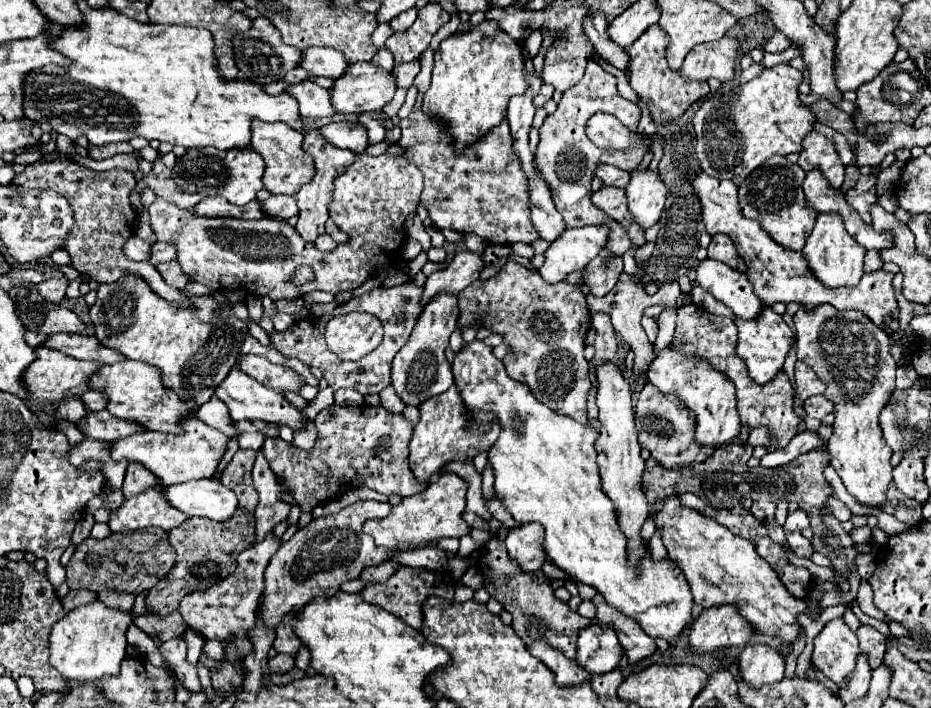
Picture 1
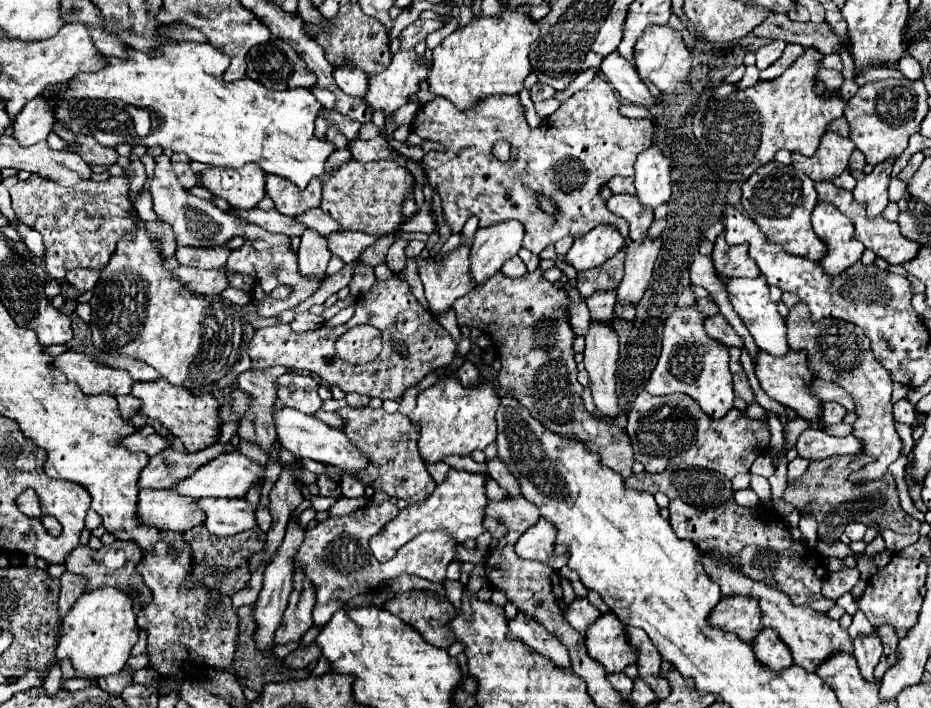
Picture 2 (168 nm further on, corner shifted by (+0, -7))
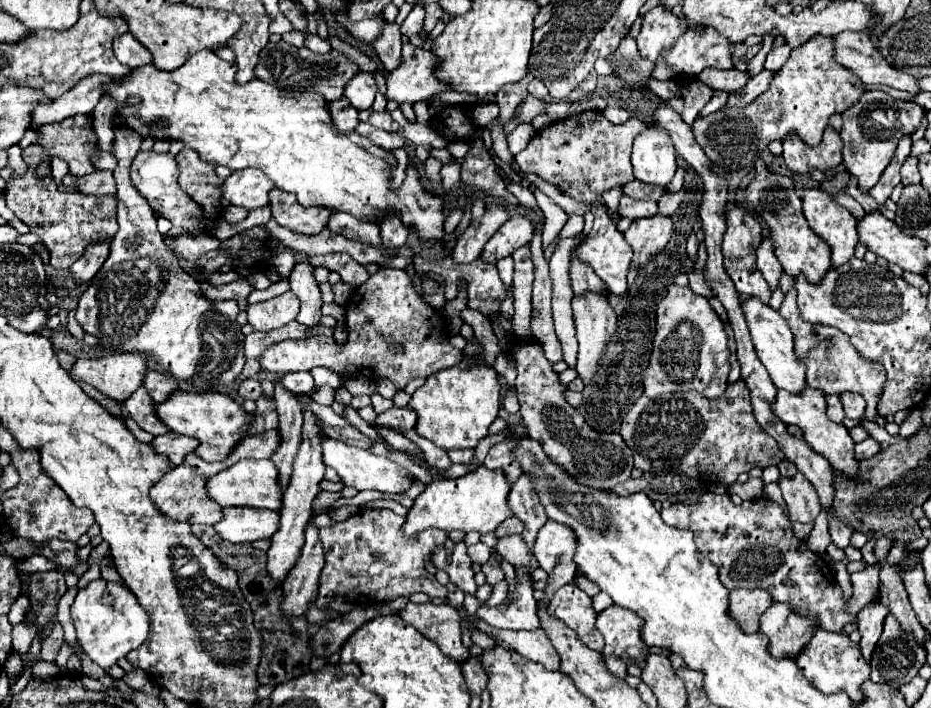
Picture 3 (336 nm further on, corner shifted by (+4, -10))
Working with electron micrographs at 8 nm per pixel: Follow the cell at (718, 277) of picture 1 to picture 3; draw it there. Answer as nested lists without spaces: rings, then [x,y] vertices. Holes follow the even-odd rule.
[[[748,297],[742,301],[742,311],[758,353],[758,359],[766,365],[772,381],[776,387],[782,387],[786,391],[802,391],[806,385],[806,367],[798,361],[798,357],[794,355],[794,343],[792,343],[792,331],[788,329],[786,321],[782,319],[782,315],[778,311],[774,311],[772,307],[764,305],[760,299],[756,297]]]

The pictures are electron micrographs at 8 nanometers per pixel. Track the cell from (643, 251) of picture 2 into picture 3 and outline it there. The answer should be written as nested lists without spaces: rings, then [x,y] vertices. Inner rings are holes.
[[[662,215],[636,219],[632,221],[624,237],[634,251],[630,267],[636,265],[638,269],[644,269],[666,247],[668,239],[672,237],[672,219]]]

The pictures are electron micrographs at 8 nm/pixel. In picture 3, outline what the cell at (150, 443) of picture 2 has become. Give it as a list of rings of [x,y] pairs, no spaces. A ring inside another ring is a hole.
[[[166,433],[166,435],[160,435],[152,441],[152,447],[154,451],[158,451],[160,455],[166,455],[168,461],[172,465],[176,463],[182,463],[182,457],[190,451],[194,451],[198,447],[198,441],[192,439],[192,437],[186,437],[186,435],[178,435],[178,433]]]

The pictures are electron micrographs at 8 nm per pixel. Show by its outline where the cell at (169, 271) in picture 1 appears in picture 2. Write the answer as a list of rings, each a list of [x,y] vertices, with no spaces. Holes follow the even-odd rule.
[[[180,266],[174,270],[178,280],[182,280],[182,286],[190,288],[190,292],[198,296],[210,296],[210,294],[220,294],[228,288],[228,278],[226,278],[226,266],[214,268],[214,270],[200,270],[200,268],[188,268]]]

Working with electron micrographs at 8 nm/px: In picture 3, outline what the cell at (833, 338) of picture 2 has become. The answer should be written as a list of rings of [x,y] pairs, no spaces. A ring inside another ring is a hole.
[[[792,289],[786,293],[786,299],[778,313],[786,319],[792,335],[794,335],[794,349],[800,363],[806,365],[806,381],[810,387],[820,391],[856,391],[866,399],[866,419],[874,421],[878,415],[878,399],[882,395],[882,387],[886,383],[886,371],[880,363],[864,359],[848,341],[848,335],[838,331],[836,327],[824,325],[810,325],[800,319],[796,307],[796,291]]]

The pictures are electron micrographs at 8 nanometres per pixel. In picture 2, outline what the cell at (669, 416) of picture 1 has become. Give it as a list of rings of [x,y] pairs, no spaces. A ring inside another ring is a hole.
[[[646,390],[638,394],[628,412],[626,432],[632,440],[636,462],[640,462],[646,472],[664,472],[670,464],[684,462],[726,476],[730,474],[730,478],[750,472],[752,462],[760,454],[768,454],[770,442],[770,428],[762,420],[752,420],[736,408],[714,420],[686,394],[650,396]]]

